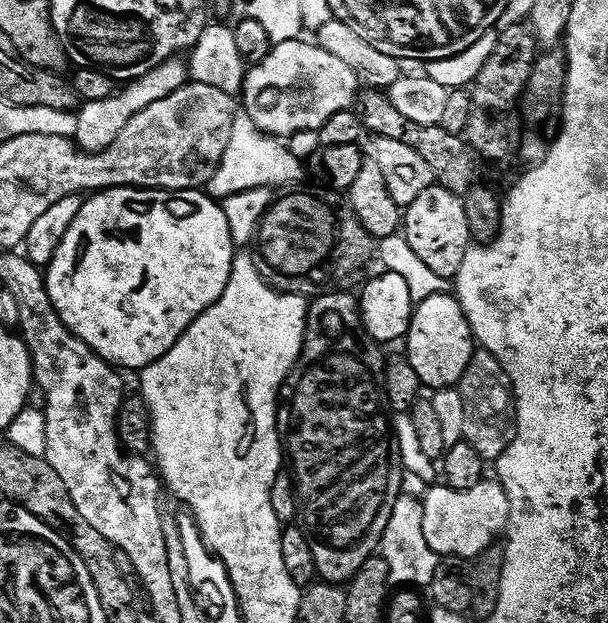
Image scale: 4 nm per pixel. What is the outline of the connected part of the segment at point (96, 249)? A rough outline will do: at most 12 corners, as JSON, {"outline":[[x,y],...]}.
{"outline":[[201,190],[92,193],[47,265],[75,338],[144,370],[231,278]]}

